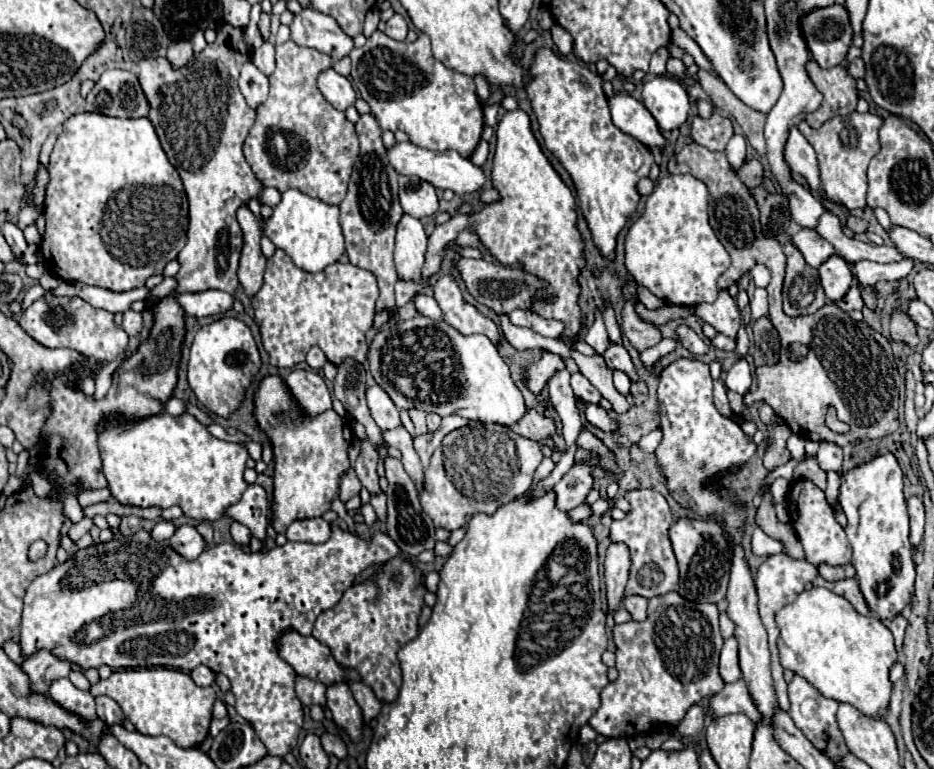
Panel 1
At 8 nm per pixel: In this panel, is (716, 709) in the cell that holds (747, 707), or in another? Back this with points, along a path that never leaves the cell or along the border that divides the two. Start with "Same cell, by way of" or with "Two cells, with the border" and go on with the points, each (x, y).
Same cell, by way of (739, 700)

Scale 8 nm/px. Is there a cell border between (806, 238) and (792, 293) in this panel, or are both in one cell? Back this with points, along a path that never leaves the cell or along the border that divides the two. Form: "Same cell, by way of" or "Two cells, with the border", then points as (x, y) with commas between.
Two cells, with the border (792, 240), (795, 247), (805, 257), (805, 261), (811, 267), (818, 268)

